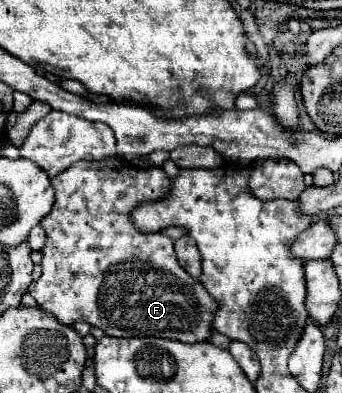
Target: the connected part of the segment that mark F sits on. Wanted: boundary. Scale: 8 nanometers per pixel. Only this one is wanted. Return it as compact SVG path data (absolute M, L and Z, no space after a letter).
M78 161L51 178L51 183L55 189L55 203L51 213L41 221L47 233L47 241L41 249L43 275L29 285L29 295L35 297L39 307L55 315L59 323L71 325L75 321L85 321L103 329L109 337L163 337L181 343L209 341L217 301L201 287L199 279L193 279L181 269L175 259L173 239L163 233L141 233L129 223L129 211L133 211L133 207L165 197L165 191L169 191L169 177L165 171L141 171L139 167L122 171L102 169L96 162Z

